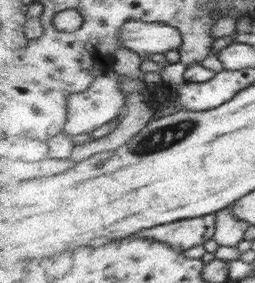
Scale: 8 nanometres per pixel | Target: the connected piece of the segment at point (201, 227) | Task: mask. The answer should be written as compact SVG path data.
M208 214L204 217L183 219L180 222L142 230L140 233L134 234L133 237L157 239L184 251L198 247L198 245L206 245L210 239L214 239L218 223L217 214Z

